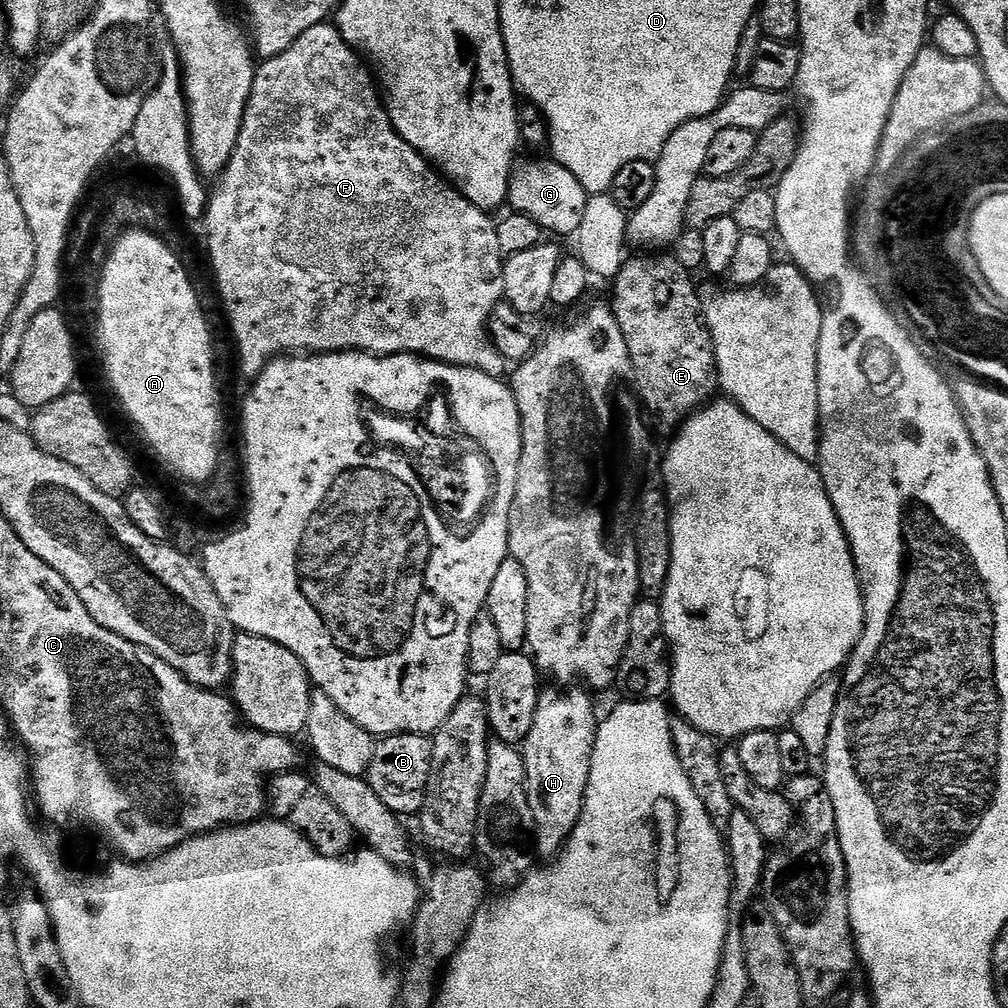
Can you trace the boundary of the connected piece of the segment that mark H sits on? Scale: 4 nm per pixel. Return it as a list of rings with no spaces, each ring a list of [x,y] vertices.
[[[580,686],[569,687],[565,692],[568,693],[563,696],[560,692],[541,691],[534,714],[534,726],[530,726],[530,734],[522,745],[526,790],[534,825],[534,848],[537,853],[540,851],[542,855],[548,856],[544,858],[555,858],[560,855],[569,834],[580,821],[580,814],[584,809],[584,795],[590,778],[592,751],[596,745],[598,715],[596,716],[596,708],[592,705],[591,698],[587,696],[589,693]]]

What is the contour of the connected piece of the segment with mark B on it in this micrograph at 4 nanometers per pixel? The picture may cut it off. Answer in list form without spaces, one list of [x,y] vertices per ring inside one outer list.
[[[400,732],[397,736],[385,736],[376,744],[376,749],[372,755],[372,761],[366,773],[366,779],[374,794],[382,798],[382,802],[397,817],[415,817],[419,813],[420,807],[424,805],[424,799],[428,793],[428,779],[432,769],[432,742],[428,736],[419,736],[417,732]]]

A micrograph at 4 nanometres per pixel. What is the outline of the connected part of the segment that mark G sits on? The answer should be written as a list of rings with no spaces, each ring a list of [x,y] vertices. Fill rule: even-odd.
[[[561,168],[520,169],[508,183],[507,203],[515,213],[529,217],[545,233],[572,236],[579,230],[589,202],[588,193],[568,171]]]

